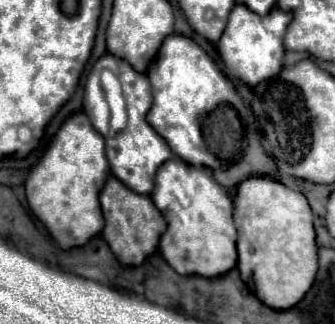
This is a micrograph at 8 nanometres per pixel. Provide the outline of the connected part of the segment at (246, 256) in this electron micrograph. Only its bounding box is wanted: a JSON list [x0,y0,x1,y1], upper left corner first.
[235,176,317,308]

